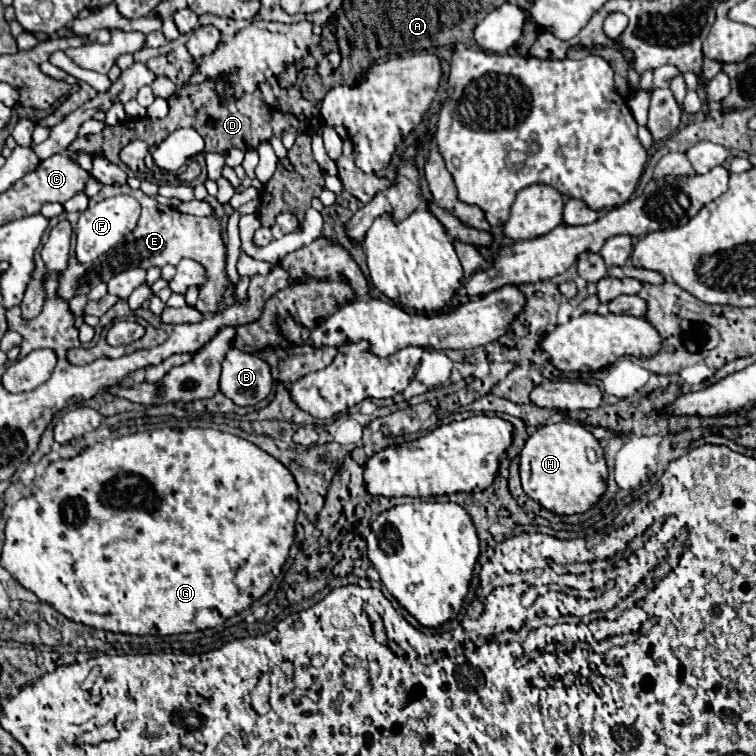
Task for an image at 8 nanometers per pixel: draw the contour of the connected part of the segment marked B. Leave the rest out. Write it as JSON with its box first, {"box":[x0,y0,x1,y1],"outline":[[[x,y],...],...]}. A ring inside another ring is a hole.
{"box":[220,349,274,407],"outline":[[[230,349],[222,365],[220,391],[238,407],[248,407],[264,401],[274,387],[270,365],[250,353]]]}

